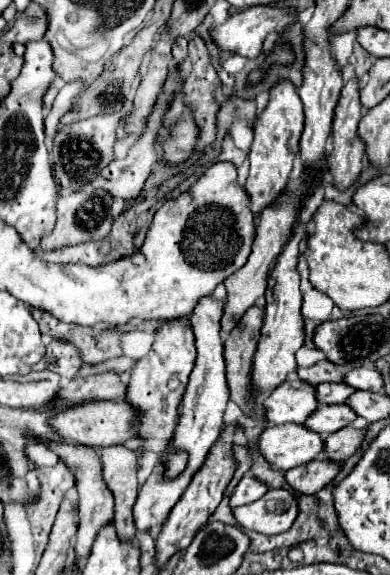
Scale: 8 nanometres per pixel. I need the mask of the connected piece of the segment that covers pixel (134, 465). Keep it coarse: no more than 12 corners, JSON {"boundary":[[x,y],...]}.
{"boundary":[[100,448],[104,480],[116,498],[114,526],[134,538],[136,450]]}

